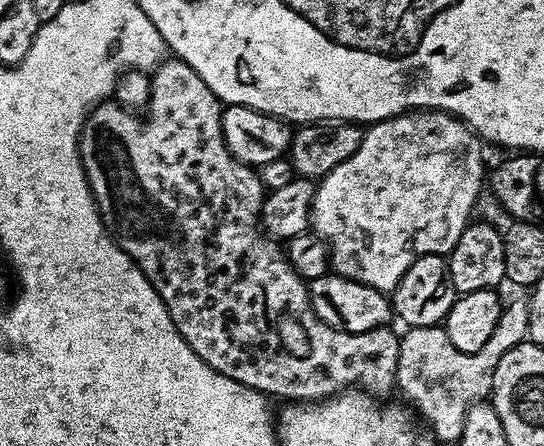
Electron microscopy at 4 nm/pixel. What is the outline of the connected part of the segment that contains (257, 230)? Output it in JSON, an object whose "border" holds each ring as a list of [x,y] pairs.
{"border":[[[178,59],[164,60],[150,74],[150,78],[151,98],[145,106],[147,121],[142,121],[132,110],[123,108],[111,99],[96,105],[87,114],[83,128],[79,131],[79,158],[87,176],[87,185],[91,188],[95,205],[99,208],[99,216],[102,217],[108,233],[113,235],[115,244],[127,252],[128,258],[135,262],[135,268],[147,276],[149,283],[157,291],[159,300],[165,303],[175,324],[175,332],[185,339],[185,343],[189,343],[189,347],[193,347],[193,351],[206,365],[213,367],[221,375],[229,375],[229,379],[241,383],[245,389],[256,389],[258,393],[266,393],[272,398],[287,397],[283,399],[291,403],[325,401],[328,397],[352,387],[358,387],[379,399],[386,398],[386,393],[396,388],[400,334],[394,333],[391,327],[364,333],[346,333],[337,331],[317,319],[317,315],[311,310],[308,282],[296,273],[284,246],[276,238],[267,236],[261,228],[265,188],[258,172],[252,166],[239,162],[226,146],[222,135],[224,106],[219,97],[209,91],[209,87],[203,82],[201,75],[193,71],[193,67]]]}

